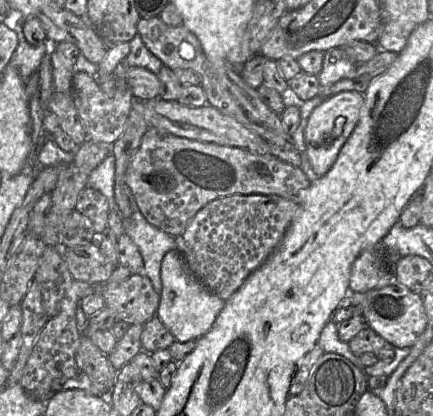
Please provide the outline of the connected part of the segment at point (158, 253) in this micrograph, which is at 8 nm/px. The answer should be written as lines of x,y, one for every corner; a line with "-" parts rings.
125,187
125,190
131,208
133,209
133,213
129,218
123,218
122,220
124,233
126,233
132,239
142,256
144,262
143,274
150,279
154,290
157,293
161,294
161,263
165,254
168,251
176,248
175,237
150,224
139,210
139,207
136,203
130,187

